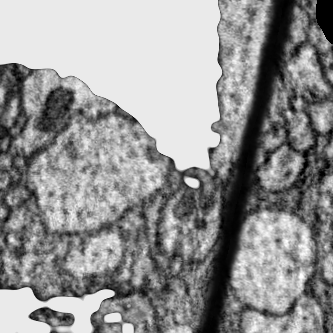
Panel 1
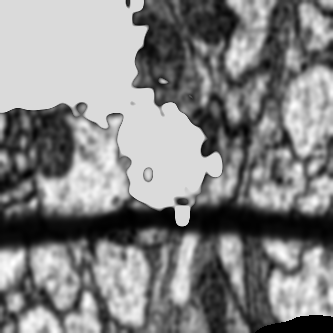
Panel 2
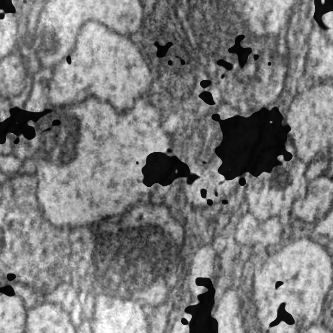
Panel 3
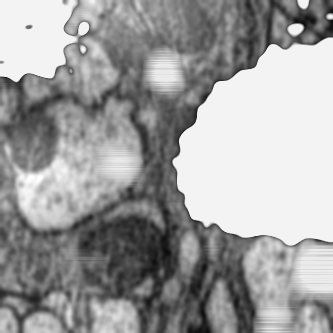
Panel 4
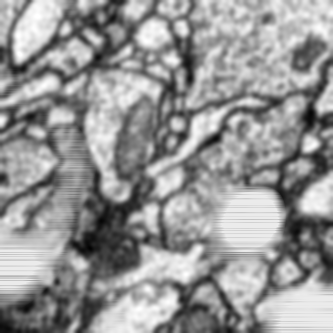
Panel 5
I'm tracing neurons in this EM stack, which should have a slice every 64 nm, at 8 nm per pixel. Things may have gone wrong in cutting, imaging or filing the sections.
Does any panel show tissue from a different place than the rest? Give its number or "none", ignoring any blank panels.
5

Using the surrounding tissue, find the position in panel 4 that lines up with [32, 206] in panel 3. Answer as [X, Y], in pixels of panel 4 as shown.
[13, 215]

